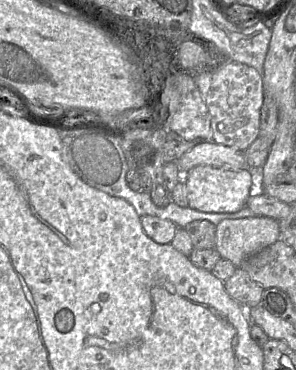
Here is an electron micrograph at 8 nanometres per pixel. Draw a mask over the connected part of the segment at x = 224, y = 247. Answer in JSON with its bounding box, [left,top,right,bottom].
[214,216,280,268]

